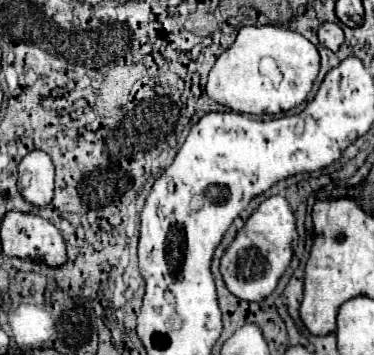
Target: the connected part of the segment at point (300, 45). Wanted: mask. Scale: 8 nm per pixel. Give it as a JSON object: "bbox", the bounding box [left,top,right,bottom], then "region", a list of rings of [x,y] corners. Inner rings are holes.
{"bbox":[208,26,320,114],"region":[[[244,26],[236,42],[218,56],[216,64],[208,76],[208,96],[228,106],[240,114],[280,114],[298,104],[302,104],[312,90],[312,82],[316,80],[320,70],[320,56],[312,42],[308,42],[298,32],[292,32],[282,26]],[[266,58],[274,58],[280,68],[280,80],[272,82],[268,78],[268,70],[262,68]]]}

